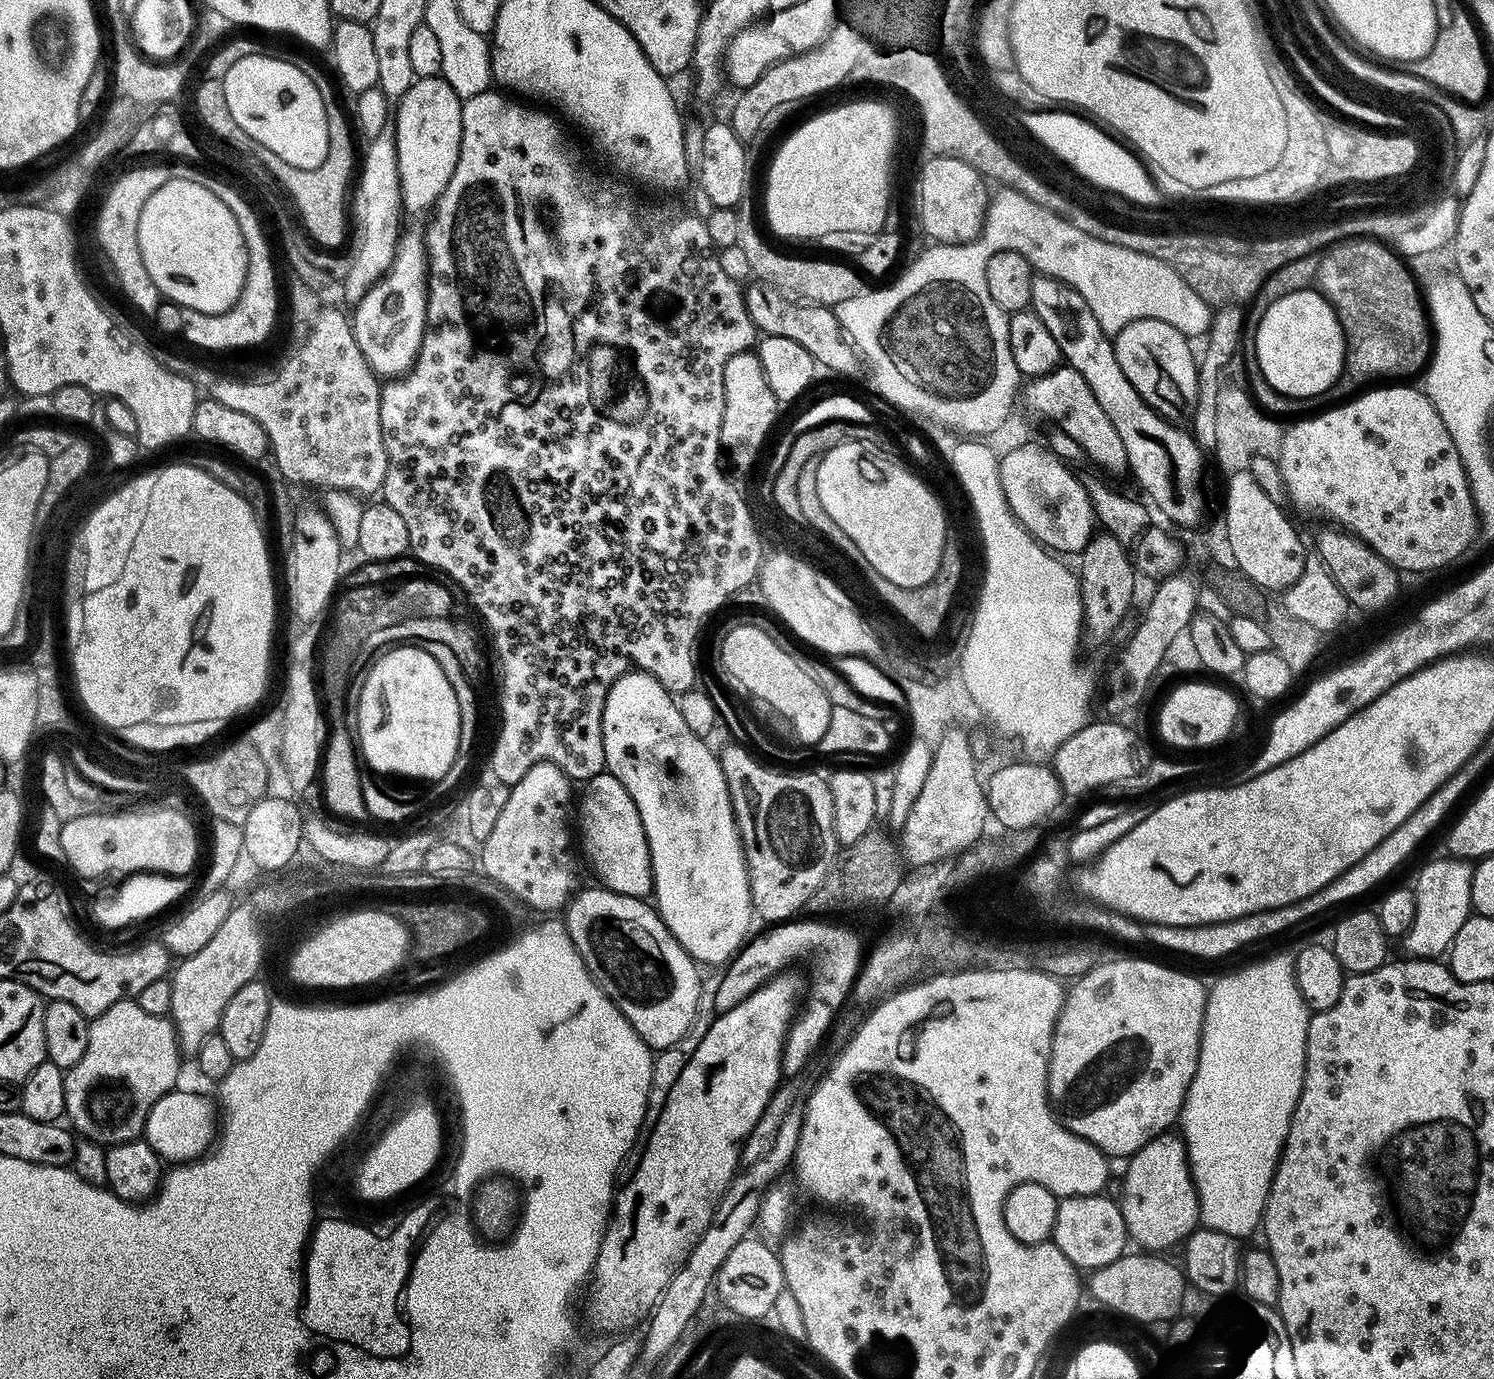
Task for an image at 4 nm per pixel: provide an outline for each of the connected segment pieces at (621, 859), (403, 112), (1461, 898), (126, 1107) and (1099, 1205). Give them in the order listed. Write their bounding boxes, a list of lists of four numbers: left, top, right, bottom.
[[578,770,653,900],[394,78,462,209],[1402,858,1473,958],[64,998,182,1146],[1051,1194,1130,1270]]

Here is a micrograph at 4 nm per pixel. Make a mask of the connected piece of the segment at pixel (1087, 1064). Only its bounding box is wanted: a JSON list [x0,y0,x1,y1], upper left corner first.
[1048,960,1208,1158]

